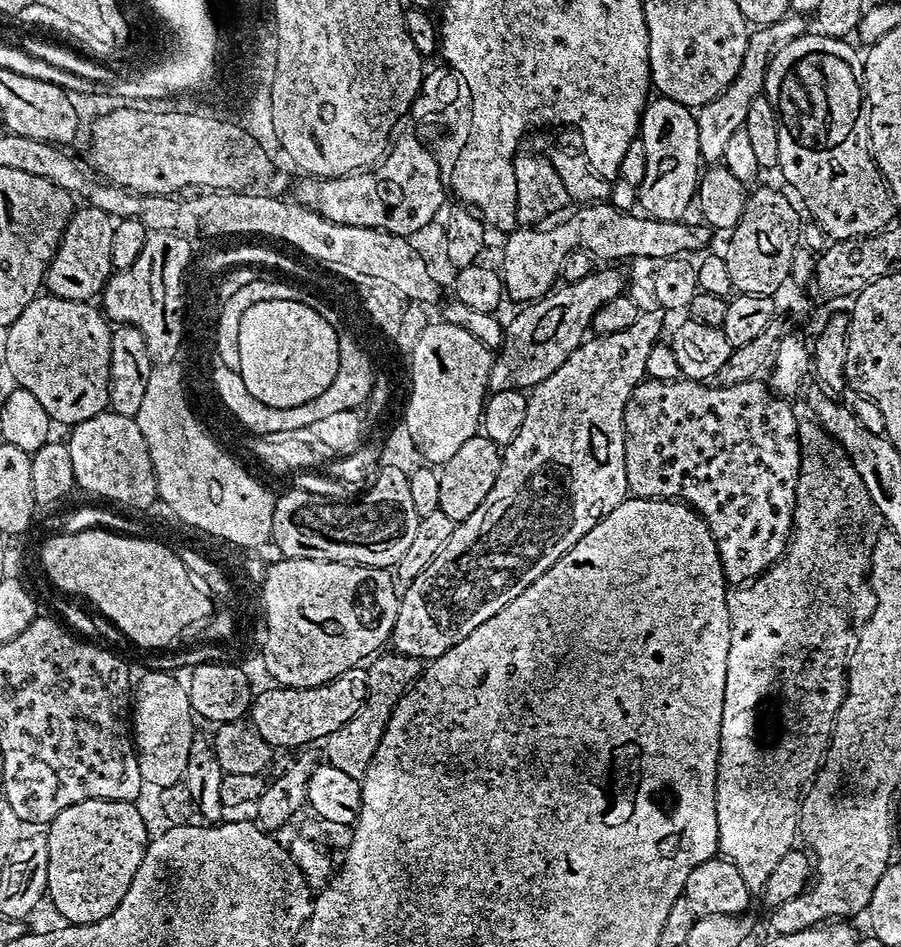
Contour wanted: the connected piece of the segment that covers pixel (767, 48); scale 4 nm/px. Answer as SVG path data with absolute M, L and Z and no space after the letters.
M789 14L783 16L778 22L757 27L749 35L746 54L742 57L742 66L738 70L734 82L730 82L730 86L726 86L726 90L722 90L722 94L718 94L718 98L706 102L696 112L700 158L705 165L719 165L726 154L726 146L730 137L739 128L743 128L746 122L746 114L750 110L750 102L754 102L754 98L761 96L764 91L766 70L773 52L788 40L805 35L805 32L803 18L795 16L795 14Z

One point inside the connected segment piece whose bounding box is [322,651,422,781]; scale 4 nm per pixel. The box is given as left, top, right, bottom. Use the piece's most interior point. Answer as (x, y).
(351, 747)

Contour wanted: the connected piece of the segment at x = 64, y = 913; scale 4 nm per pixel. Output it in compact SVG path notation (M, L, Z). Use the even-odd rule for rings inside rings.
M83 800L74 806L66 806L52 823L47 825L48 849L48 891L47 899L52 899L61 921L68 924L96 924L106 918L122 902L126 890L130 890L132 875L144 857L148 848L150 831L137 805L130 800Z

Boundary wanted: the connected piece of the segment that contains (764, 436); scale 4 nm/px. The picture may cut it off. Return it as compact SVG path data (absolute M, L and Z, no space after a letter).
M755 378L737 385L721 385L717 382L698 380L653 380L645 379L629 398L624 415L624 445L626 446L626 482L633 497L641 500L679 500L688 504L706 522L722 562L724 579L729 585L744 586L761 576L771 564L781 560L792 538L794 506L800 473L800 420L785 397L777 394L763 379Z

